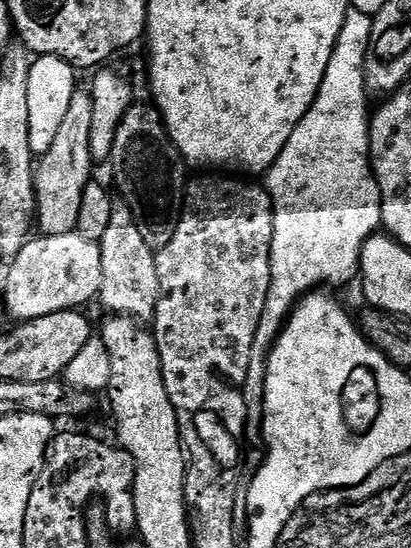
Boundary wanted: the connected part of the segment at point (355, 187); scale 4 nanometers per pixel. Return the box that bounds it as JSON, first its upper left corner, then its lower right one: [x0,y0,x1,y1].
[242,64,382,442]

